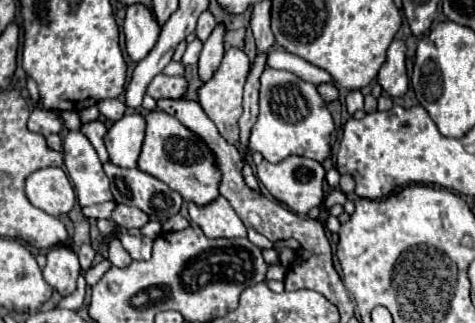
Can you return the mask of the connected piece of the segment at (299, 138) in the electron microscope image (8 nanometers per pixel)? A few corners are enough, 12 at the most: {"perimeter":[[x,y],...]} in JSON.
{"perimeter":[[265,68],[249,150],[277,164],[331,156],[315,84]]}

